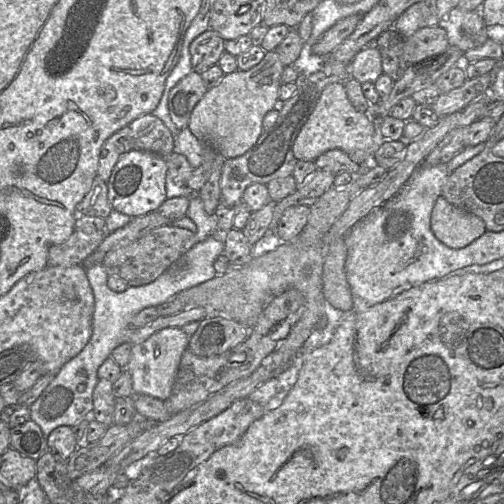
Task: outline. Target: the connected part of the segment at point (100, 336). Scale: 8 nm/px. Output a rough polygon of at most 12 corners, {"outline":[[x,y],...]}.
{"outline":[[224,234],[198,242],[155,281],[123,292],[86,269],[91,338],[29,406],[45,437],[91,418],[98,368],[134,315],[213,279]]}

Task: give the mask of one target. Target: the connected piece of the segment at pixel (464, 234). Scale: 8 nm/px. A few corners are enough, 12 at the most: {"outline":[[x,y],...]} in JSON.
{"outline":[[442,195],[432,209],[431,229],[453,249],[486,232],[481,218]]}

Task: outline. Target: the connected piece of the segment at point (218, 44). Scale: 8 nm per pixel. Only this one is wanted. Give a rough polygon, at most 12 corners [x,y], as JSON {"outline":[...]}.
{"outline":[[211,28],[190,44],[193,71],[217,64],[228,40]]}

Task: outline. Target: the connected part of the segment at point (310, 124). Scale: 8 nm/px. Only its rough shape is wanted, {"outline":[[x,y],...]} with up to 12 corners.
{"outline":[[344,83],[324,88],[296,135],[294,157],[341,149],[370,165],[381,140]]}

